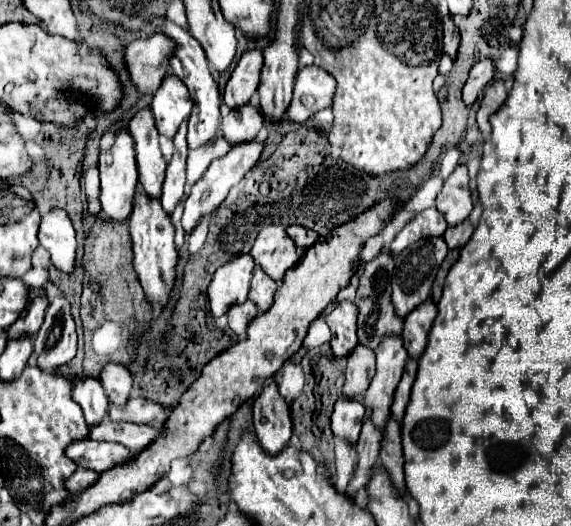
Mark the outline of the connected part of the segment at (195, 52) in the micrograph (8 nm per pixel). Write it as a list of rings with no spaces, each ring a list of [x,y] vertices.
[[[160,17],[160,29],[162,35],[166,35],[168,39],[172,39],[176,43],[174,53],[170,55],[170,67],[172,71],[180,77],[180,81],[188,87],[190,97],[194,101],[192,107],[192,115],[190,115],[190,123],[188,123],[188,149],[196,149],[198,145],[204,145],[208,141],[212,141],[216,137],[216,127],[220,125],[220,95],[218,95],[218,85],[208,69],[208,61],[204,55],[204,49],[200,47],[200,43],[180,25],[168,21],[166,17]]]

